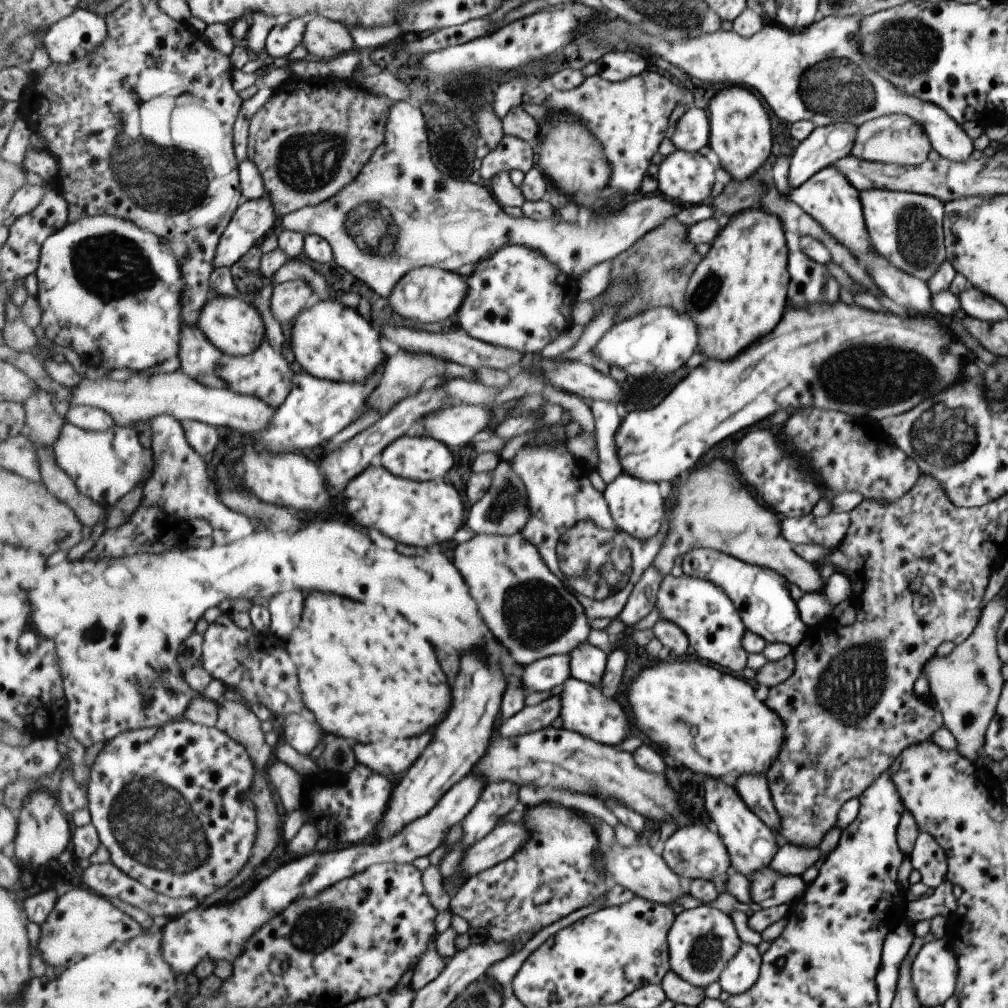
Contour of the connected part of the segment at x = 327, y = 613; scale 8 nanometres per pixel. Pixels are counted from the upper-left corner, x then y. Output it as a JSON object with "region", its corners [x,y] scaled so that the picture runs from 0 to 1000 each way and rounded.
{"region":[[[305,587],[299,619],[284,637],[290,655],[297,659],[297,683],[304,704],[309,704],[313,716],[328,728],[334,724],[334,730],[362,738],[366,734],[368,714],[370,726],[376,724],[390,732],[410,732],[422,728],[447,702],[447,683],[430,639],[416,631],[398,609],[390,611],[380,601],[324,587]]]}

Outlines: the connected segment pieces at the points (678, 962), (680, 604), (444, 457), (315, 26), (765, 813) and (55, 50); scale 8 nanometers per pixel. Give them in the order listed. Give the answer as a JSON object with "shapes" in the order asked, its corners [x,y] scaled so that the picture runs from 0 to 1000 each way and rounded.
{"shapes":[[[[696,898],[680,903],[666,921],[666,958],[678,972],[701,980],[710,975],[737,938],[728,911],[712,901]]],[[[662,570],[657,577],[651,601],[654,613],[672,619],[688,639],[687,649],[697,657],[723,663],[731,670],[741,661],[743,648],[737,641],[741,622],[724,591],[709,578],[699,574]]],[[[401,433],[389,438],[376,452],[380,462],[386,468],[392,469],[392,472],[400,472],[414,478],[426,477],[439,478],[441,472],[445,470],[445,466],[451,462],[449,450],[447,446],[441,442],[439,438],[431,436],[430,434]]],[[[313,16],[306,22],[301,46],[316,60],[325,60],[337,54],[354,50],[347,28],[340,23]]],[[[739,769],[731,774],[729,780],[745,806],[752,810],[755,815],[772,830],[773,809],[767,800],[760,772],[757,769]]],[[[76,9],[48,30],[45,50],[52,62],[68,63],[92,54],[106,37],[104,18],[94,12]]]]}

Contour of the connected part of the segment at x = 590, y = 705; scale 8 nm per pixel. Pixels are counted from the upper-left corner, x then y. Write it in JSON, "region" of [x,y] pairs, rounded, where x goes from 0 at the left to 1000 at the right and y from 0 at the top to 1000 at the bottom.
{"region":[[[566,671],[562,675],[557,690],[559,697],[557,712],[562,723],[575,726],[596,738],[608,740],[614,740],[626,728],[626,716],[618,700],[610,694],[610,690],[603,689],[596,683]]]}

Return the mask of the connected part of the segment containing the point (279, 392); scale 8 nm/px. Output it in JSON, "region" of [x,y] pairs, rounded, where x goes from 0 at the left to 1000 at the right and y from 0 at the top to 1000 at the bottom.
{"region":[[[263,336],[248,352],[238,354],[221,352],[213,373],[224,381],[225,386],[238,392],[257,394],[274,406],[284,399],[292,384],[292,371],[287,366],[287,359],[277,349],[271,347],[269,336]]]}

